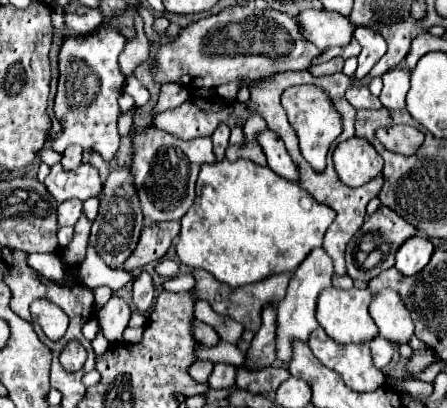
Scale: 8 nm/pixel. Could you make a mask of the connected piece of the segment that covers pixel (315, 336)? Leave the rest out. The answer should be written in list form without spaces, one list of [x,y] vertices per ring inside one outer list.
[[[316,328],[308,340],[314,356],[328,368],[336,368],[338,374],[344,374],[344,382],[352,390],[366,392],[376,390],[384,384],[384,374],[376,370],[368,342],[362,344],[336,344],[324,328]]]

